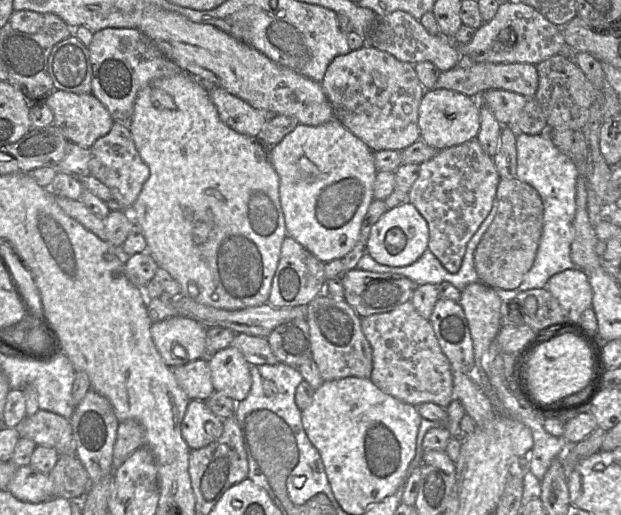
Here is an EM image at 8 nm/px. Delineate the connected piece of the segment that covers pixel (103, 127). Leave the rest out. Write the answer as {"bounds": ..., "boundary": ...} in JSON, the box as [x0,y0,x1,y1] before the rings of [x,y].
{"bounds":[44,89,114,149],"boundary":[[[56,89],[44,102],[53,113],[52,124],[70,143],[83,148],[90,149],[98,138],[109,133],[114,123],[107,108],[92,93],[77,94]]]}

